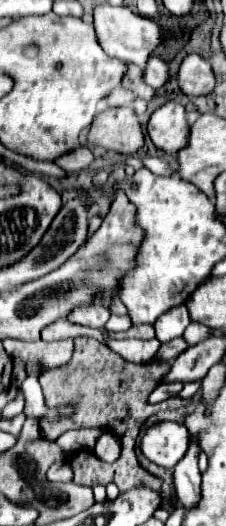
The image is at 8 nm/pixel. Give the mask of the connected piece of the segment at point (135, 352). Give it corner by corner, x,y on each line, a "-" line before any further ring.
106,336
106,346
118,352
124,360
134,364
152,360
160,350
160,342
156,338
154,340
114,340

